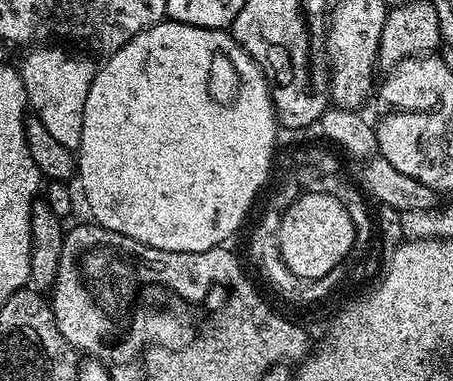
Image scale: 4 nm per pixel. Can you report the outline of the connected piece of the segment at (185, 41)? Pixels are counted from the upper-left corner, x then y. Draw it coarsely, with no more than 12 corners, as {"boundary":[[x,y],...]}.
{"boundary":[[170,19],[96,68],[94,224],[220,248],[275,157],[230,32]]}

